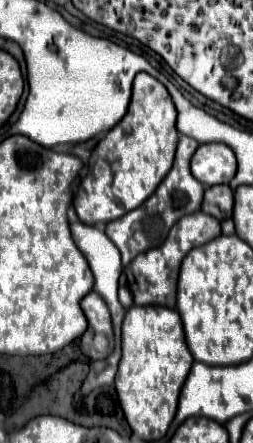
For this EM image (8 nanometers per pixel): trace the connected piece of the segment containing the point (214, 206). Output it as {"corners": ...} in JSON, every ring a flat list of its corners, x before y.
{"corners":[[225,184,207,188,201,210,205,214,215,216,217,220,231,218,231,214,233,214,233,190,229,186,225,186]]}

